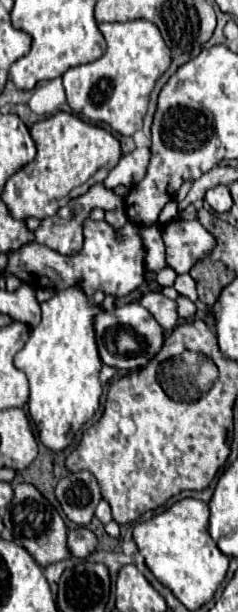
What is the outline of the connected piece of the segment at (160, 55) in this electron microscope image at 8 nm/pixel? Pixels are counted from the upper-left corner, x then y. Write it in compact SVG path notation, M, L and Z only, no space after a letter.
M146 19L126 23L98 23L108 51L94 63L72 67L64 73L64 89L72 111L90 121L104 121L122 135L142 129L148 97L158 77L170 65L170 49L162 41L158 27Z

